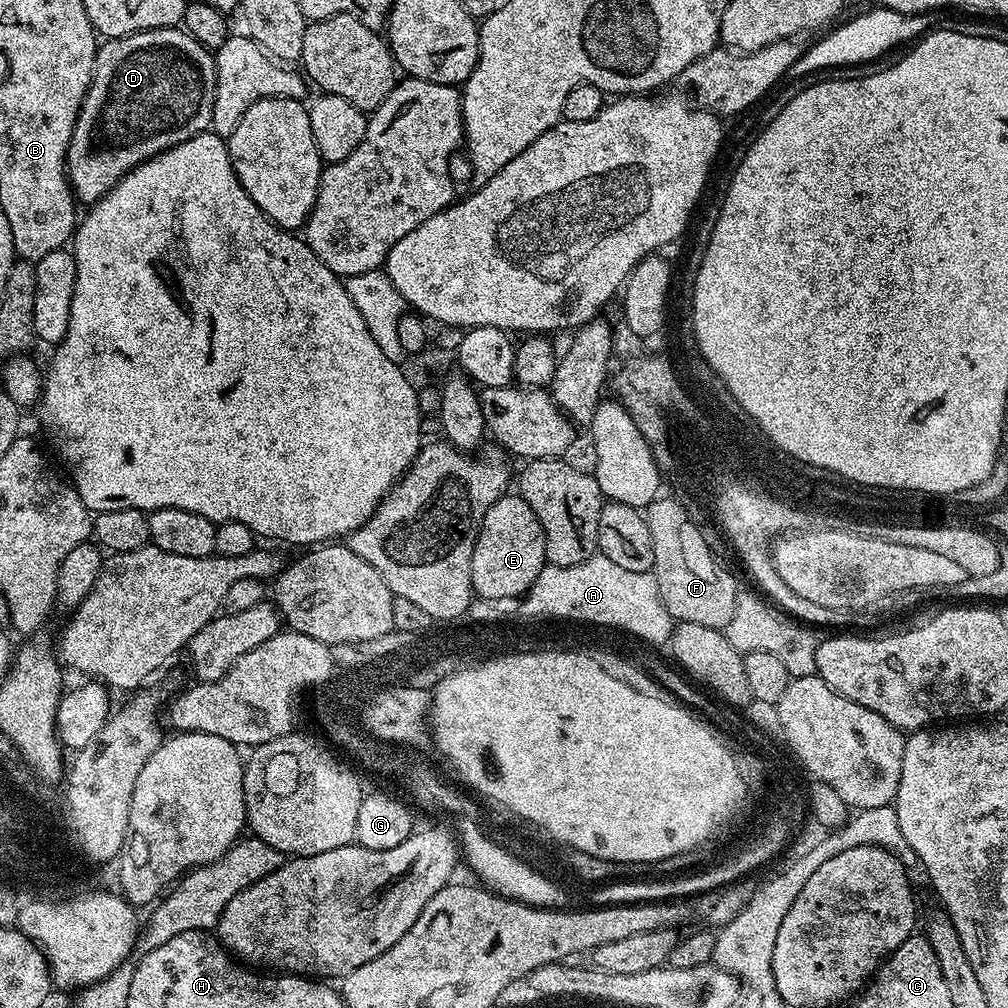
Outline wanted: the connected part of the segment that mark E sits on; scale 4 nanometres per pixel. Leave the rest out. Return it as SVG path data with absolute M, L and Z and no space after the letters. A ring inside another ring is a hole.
M505 494L486 510L486 514L480 523L478 538L472 555L472 590L481 600L493 602L509 602L517 596L523 597L530 590L534 578L544 568L544 531L530 506L518 494Z

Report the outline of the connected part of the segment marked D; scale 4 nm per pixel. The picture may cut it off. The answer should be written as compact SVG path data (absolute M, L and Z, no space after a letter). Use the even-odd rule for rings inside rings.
M183 27L155 28L145 32L135 32L129 36L108 38L96 49L96 65L92 71L92 81L88 87L86 98L82 102L77 122L74 126L73 136L70 138L67 157L67 178L75 193L75 198L81 205L91 206L102 199L131 168L137 168L142 162L154 158L168 148L178 146L200 132L209 131L212 127L214 114L214 94L216 93L216 57L209 49L202 47Z

